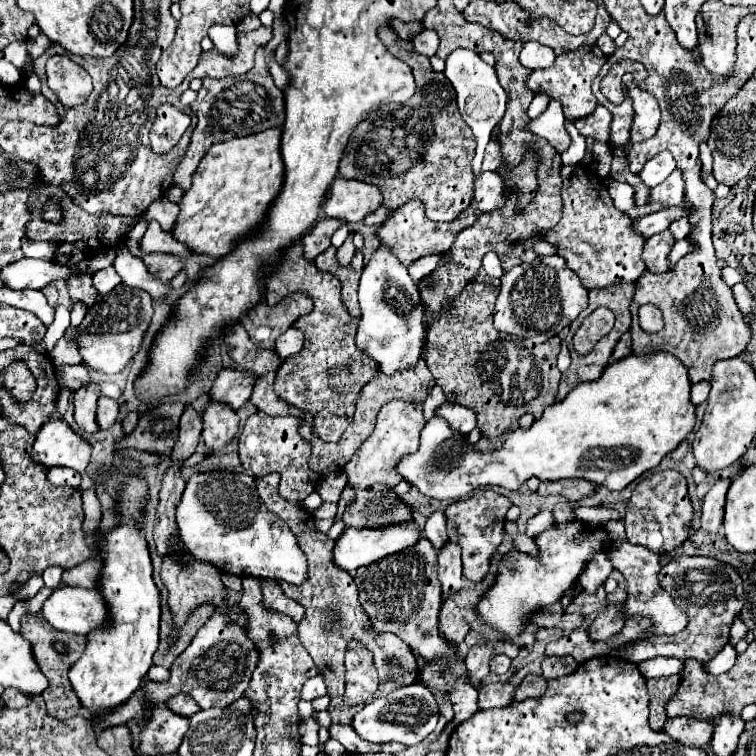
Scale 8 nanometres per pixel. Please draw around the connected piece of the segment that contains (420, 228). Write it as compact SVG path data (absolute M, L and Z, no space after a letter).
M409 200L407 204L403 204L401 208L397 208L391 218L387 218L379 228L377 228L377 238L381 244L389 246L393 256L399 258L399 262L403 266L413 264L415 260L423 258L423 256L431 256L431 254L443 254L451 250L451 244L455 242L457 234L465 228L469 228L471 224L475 224L477 214L475 210L469 206L463 210L461 216L457 216L451 222L433 222L425 216L425 208L423 204L419 204L417 200Z

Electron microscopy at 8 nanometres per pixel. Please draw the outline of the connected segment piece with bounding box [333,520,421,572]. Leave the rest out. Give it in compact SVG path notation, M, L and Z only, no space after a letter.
M415 520L411 522L401 522L401 524L389 524L389 526L381 526L381 528L347 528L343 532L343 536L335 542L335 564L347 572L357 570L359 566L371 564L387 554L395 554L399 550L405 550L413 544L417 544L421 538L421 530L415 524Z

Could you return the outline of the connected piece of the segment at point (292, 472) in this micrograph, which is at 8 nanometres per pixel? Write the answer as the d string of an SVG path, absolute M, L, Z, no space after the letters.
M255 412L247 418L245 428L239 438L239 456L241 462L255 478L263 478L271 472L281 476L279 482L279 496L291 504L301 504L311 492L317 490L319 476L309 468L309 454L311 444L299 436L299 420L293 416L287 418L273 418L265 412Z

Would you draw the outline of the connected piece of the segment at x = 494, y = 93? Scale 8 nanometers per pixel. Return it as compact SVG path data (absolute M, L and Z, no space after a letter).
M459 48L459 50L451 52L449 58L447 58L447 64L445 64L443 72L449 78L449 82L455 86L457 104L459 104L461 116L463 116L463 120L469 124L469 128L475 134L477 154L475 154L475 160L473 160L473 168L475 168L475 174L481 174L481 160L483 160L483 154L485 154L485 146L487 146L487 142L491 138L491 130L499 124L499 120L505 114L507 94L505 94L503 86L499 84L493 66L485 64L479 58L479 54L475 54L473 50Z

